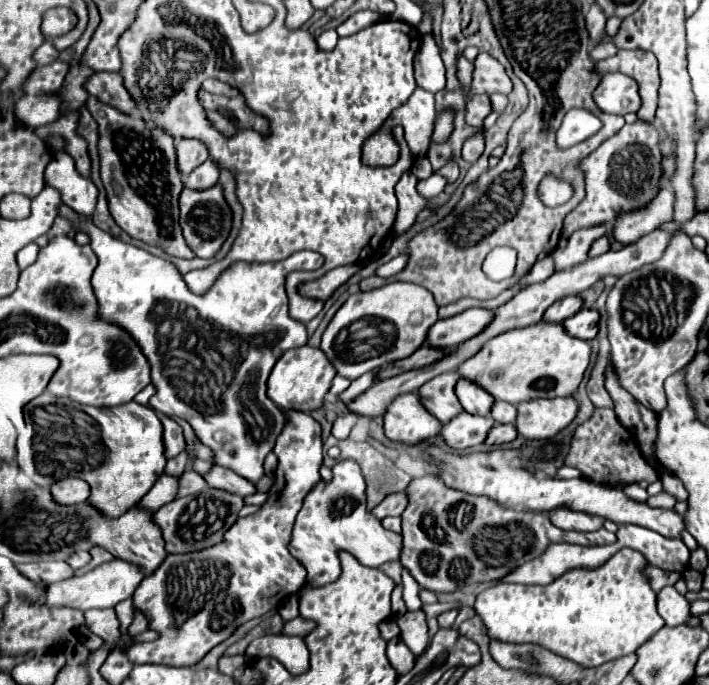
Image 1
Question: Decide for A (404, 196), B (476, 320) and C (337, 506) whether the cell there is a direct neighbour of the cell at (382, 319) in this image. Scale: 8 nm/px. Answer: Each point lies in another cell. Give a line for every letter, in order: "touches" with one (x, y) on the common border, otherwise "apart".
A: apart
B: touches (429, 329)
C: apart

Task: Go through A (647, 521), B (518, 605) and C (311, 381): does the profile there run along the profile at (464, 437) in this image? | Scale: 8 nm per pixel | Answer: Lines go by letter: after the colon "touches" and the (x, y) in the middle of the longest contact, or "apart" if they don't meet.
A: touches (460, 452)
B: apart
C: apart

